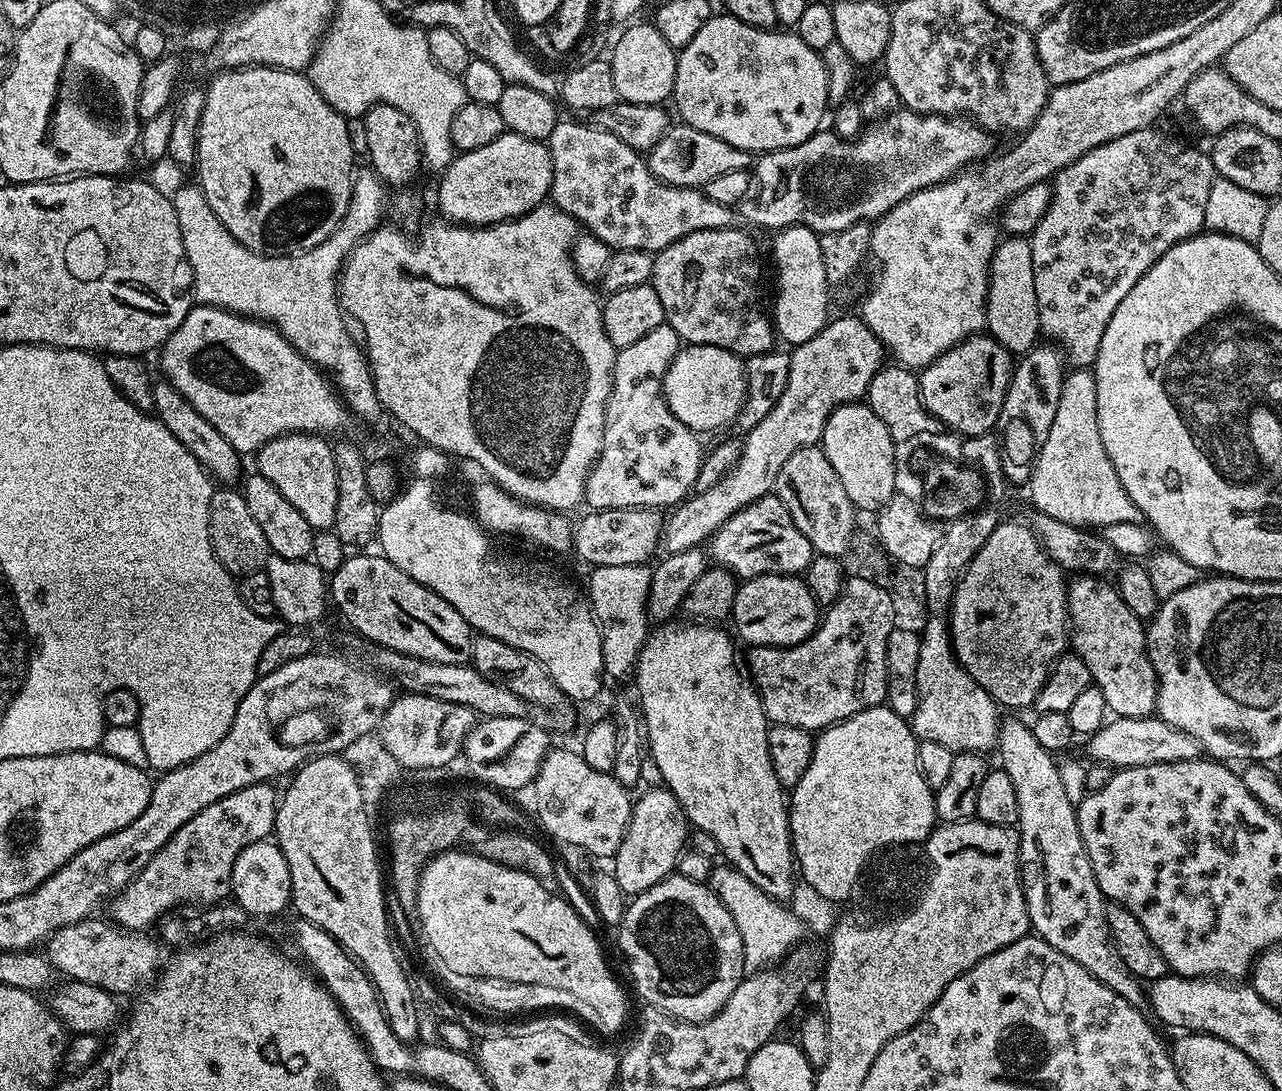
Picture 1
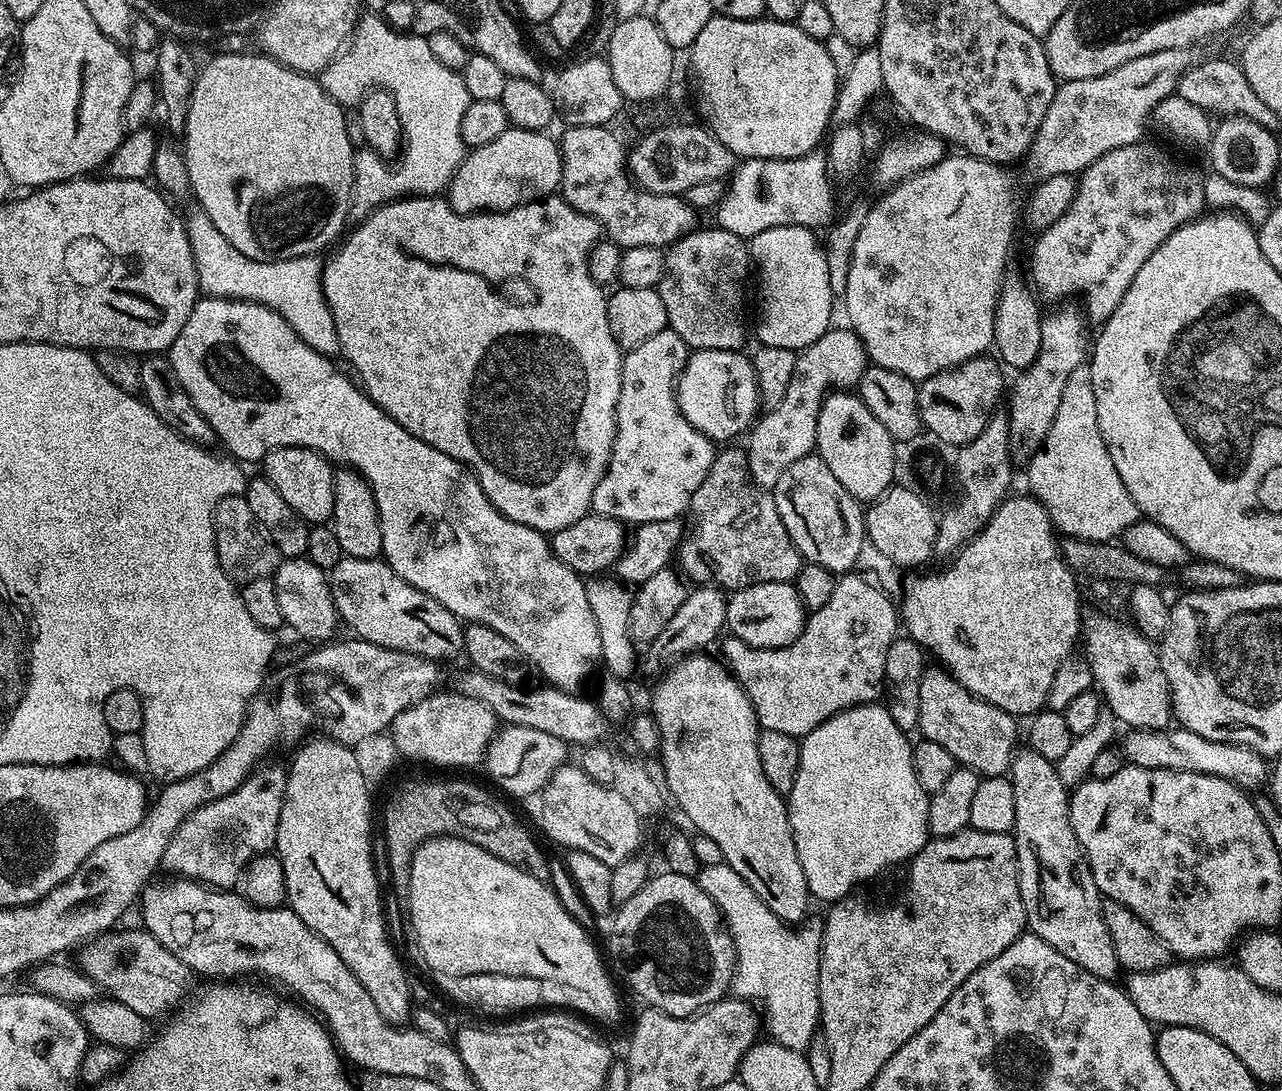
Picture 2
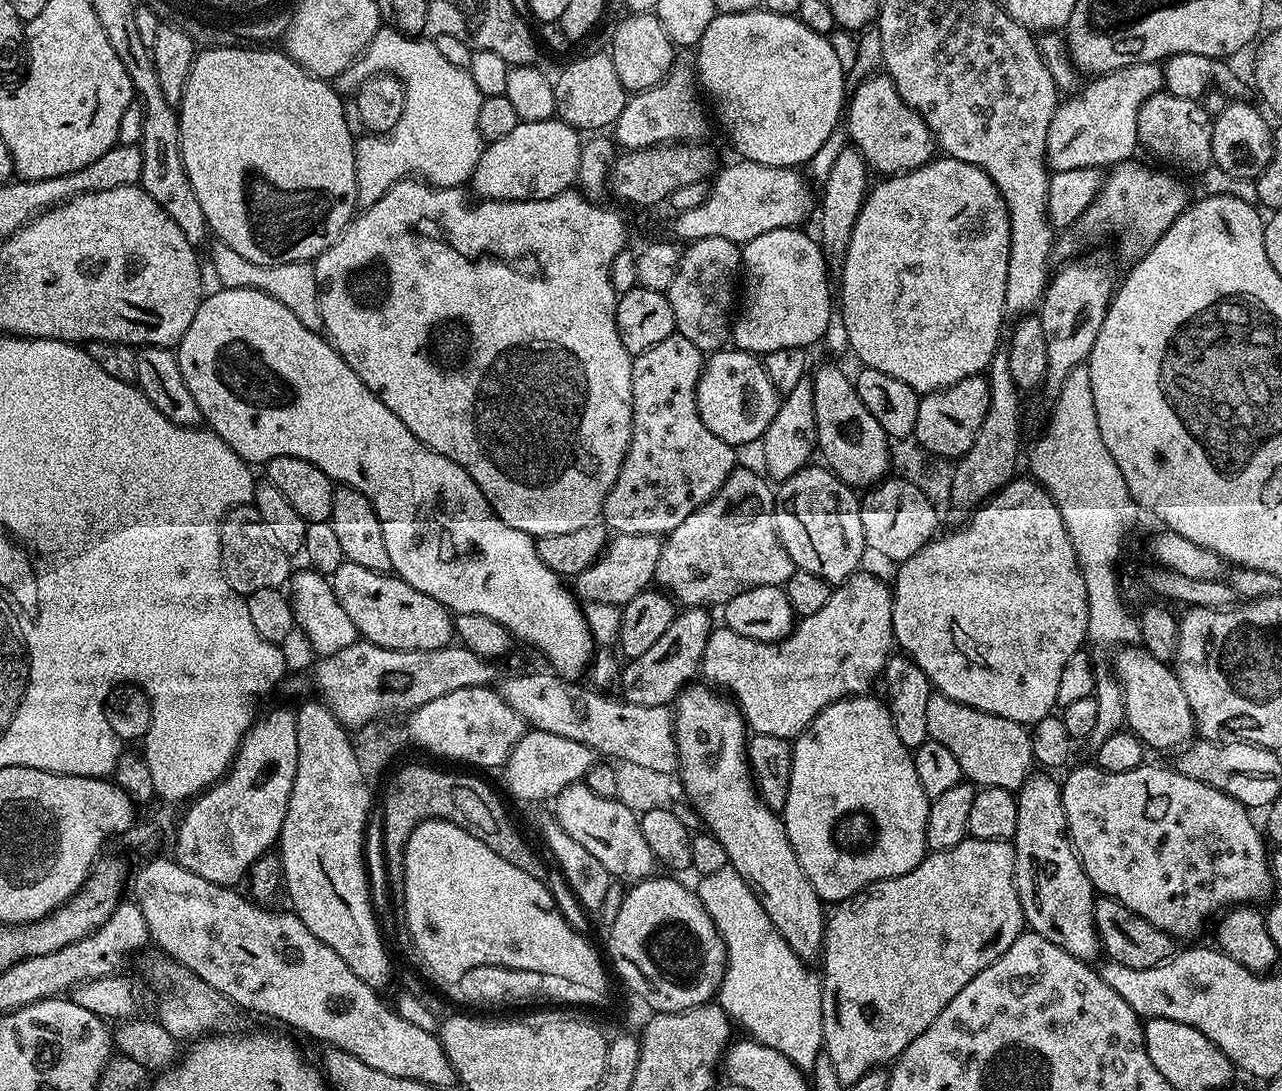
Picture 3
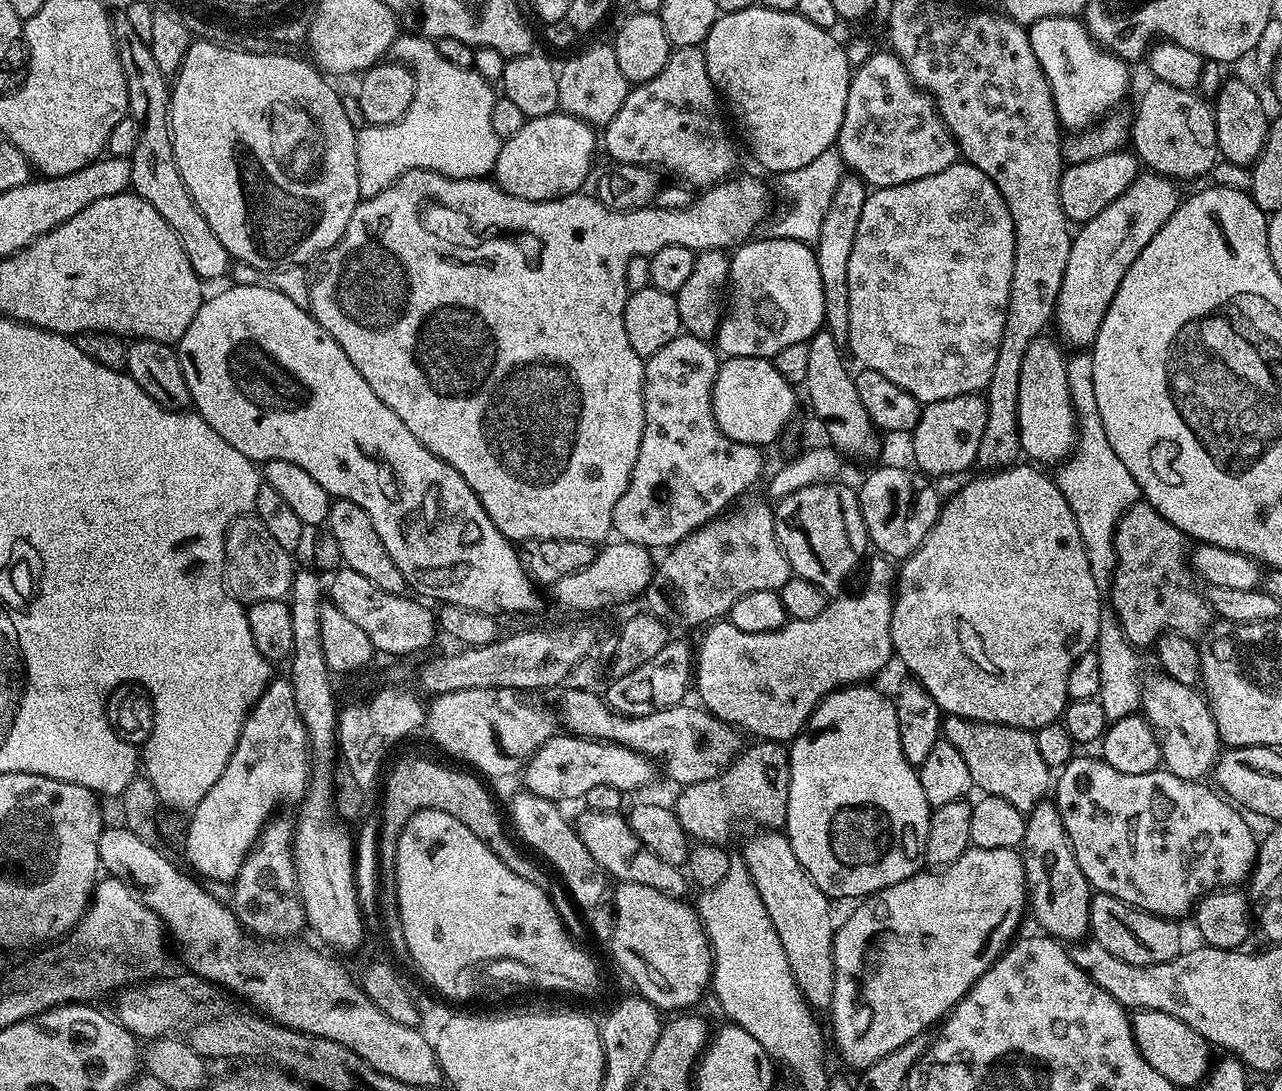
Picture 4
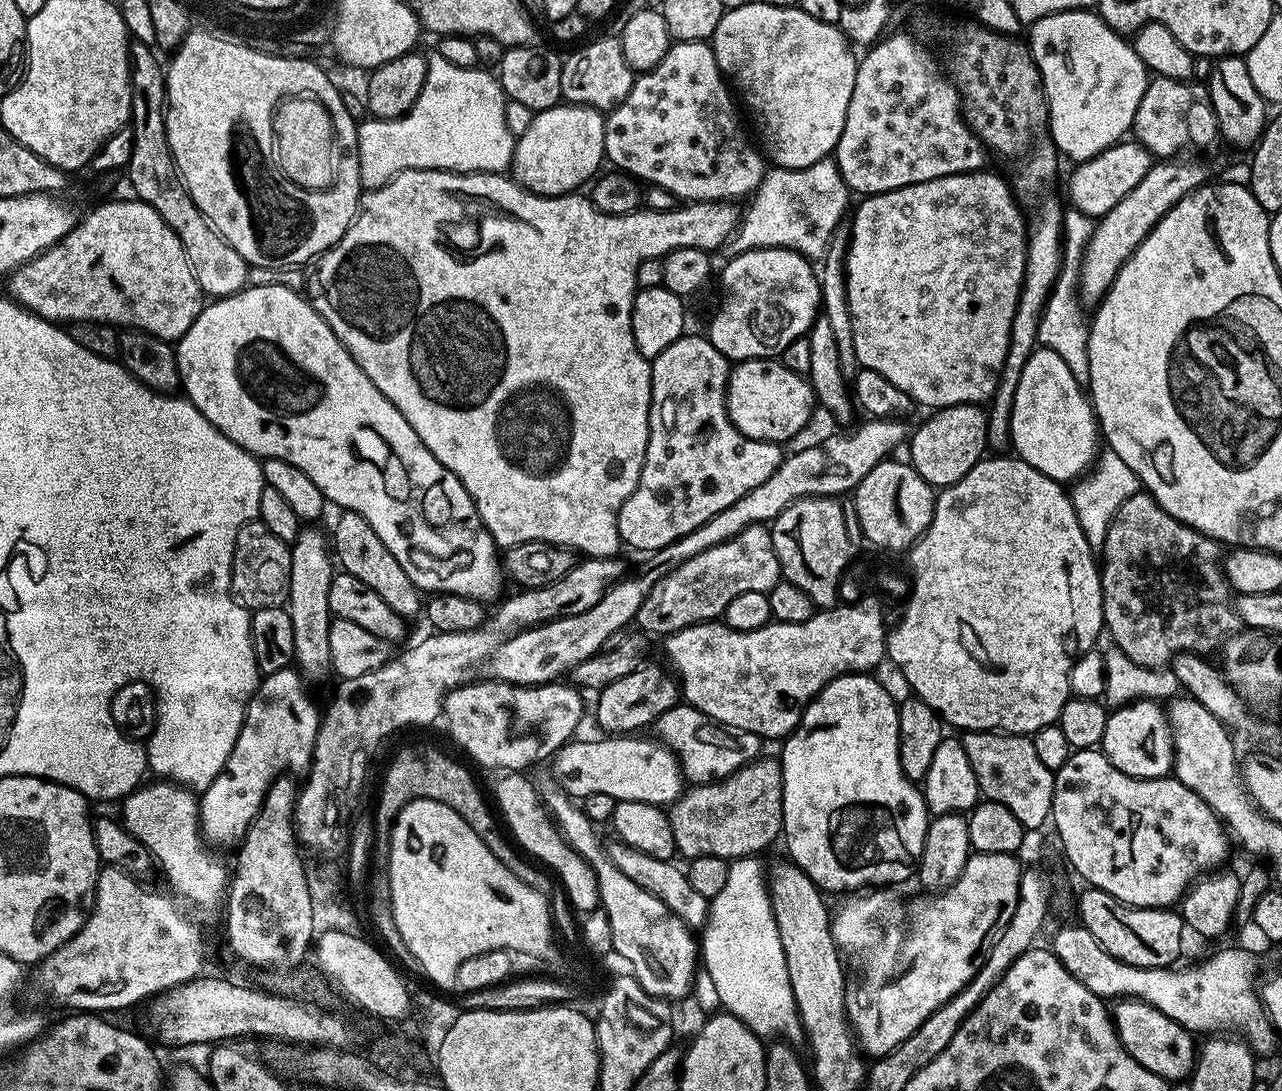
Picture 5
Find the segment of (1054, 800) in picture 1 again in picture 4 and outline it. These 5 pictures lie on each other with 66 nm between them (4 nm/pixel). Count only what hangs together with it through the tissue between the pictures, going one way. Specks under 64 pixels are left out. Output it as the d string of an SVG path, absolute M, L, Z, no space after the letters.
M1051 799L1041 800L1027 813L1022 859L1026 904L1030 909L1030 916L1044 927L1041 929L1047 935L1061 942L1079 942L1085 939L1089 935L1088 903L1091 902L1094 892L1074 858L1064 823Z

